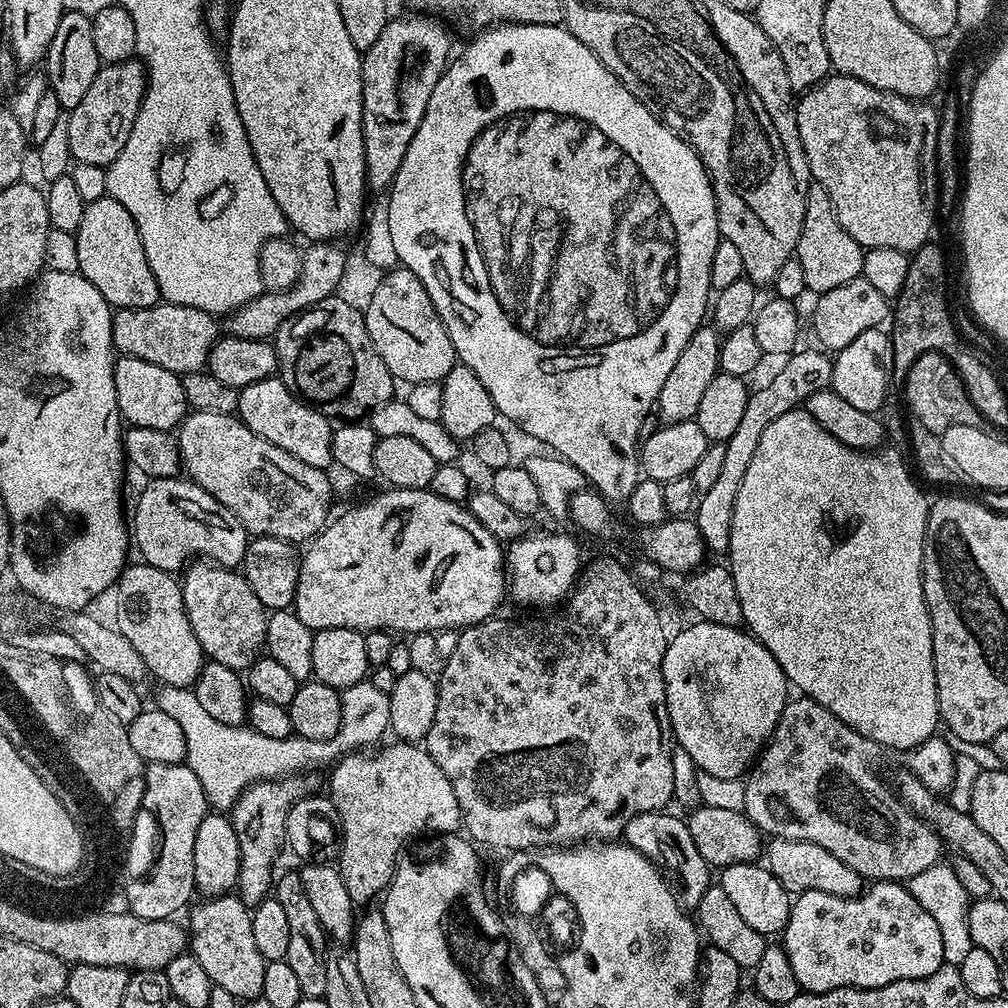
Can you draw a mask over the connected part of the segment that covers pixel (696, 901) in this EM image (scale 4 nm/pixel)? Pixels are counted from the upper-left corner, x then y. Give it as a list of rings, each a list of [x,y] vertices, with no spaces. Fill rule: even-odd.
[[[664,810],[638,814],[626,822],[622,836],[629,848],[641,852],[650,863],[660,869],[680,907],[695,910],[702,902],[702,894],[706,894],[713,883],[714,876],[702,854],[698,854],[698,846],[694,846],[694,838],[690,838],[687,823],[681,817],[679,820],[676,816],[667,816],[668,814]]]

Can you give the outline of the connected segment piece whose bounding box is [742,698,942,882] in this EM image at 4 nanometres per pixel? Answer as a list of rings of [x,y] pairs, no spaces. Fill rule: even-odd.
[[[807,698],[789,699],[770,743],[743,781],[742,811],[761,833],[781,840],[814,842],[834,854],[838,862],[846,862],[850,870],[858,870],[865,881],[907,882],[914,874],[941,863],[942,841],[895,795],[883,800],[876,793],[880,784],[875,774],[868,772],[872,768],[868,760],[874,759],[876,752],[875,742],[830,714],[826,706]]]

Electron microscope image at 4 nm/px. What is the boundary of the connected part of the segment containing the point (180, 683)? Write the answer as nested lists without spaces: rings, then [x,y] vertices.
[[[143,562],[129,563],[121,572],[119,580],[114,585],[116,592],[116,620],[114,626],[138,650],[142,662],[146,662],[149,673],[160,679],[161,685],[170,688],[187,688],[195,685],[203,670],[206,657],[198,638],[194,638],[194,630],[190,626],[190,618],[186,618],[184,605],[184,589],[181,581],[173,573],[163,572],[154,566]]]

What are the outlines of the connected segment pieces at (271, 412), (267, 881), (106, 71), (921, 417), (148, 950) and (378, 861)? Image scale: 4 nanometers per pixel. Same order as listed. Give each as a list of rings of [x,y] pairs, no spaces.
[[[279,378],[254,382],[239,389],[238,392],[238,418],[247,428],[254,430],[254,434],[266,438],[274,446],[286,450],[286,454],[294,454],[298,462],[306,462],[306,466],[328,470],[334,464],[332,459],[334,424],[331,424],[333,421],[327,415],[324,417],[320,412],[323,411],[319,407],[305,402]]]
[[[291,774],[274,780],[257,780],[244,789],[230,809],[234,834],[238,834],[240,847],[240,869],[236,878],[235,891],[241,902],[249,906],[261,904],[269,899],[274,888],[272,863],[280,856],[280,847],[285,847],[286,818],[290,810],[306,794],[305,777]]]
[[[139,59],[123,60],[100,67],[82,102],[78,102],[78,106],[67,113],[73,161],[107,169],[114,158],[122,154],[122,146],[126,146],[126,138],[130,138],[130,130],[134,130],[134,122],[147,91],[148,73]]]
[[[927,352],[919,356],[914,366],[910,366],[908,377],[902,381],[902,388],[904,400],[912,411],[911,419],[922,422],[926,429],[934,433],[943,434],[950,430],[950,426],[974,426],[982,429],[989,427],[988,420],[969,398],[964,379],[951,360],[940,352]]]
[[[127,910],[92,912],[69,920],[54,918],[54,946],[50,946],[50,952],[72,966],[89,964],[158,972],[174,962],[174,958],[185,955],[189,947],[190,936],[185,925],[176,923],[175,919],[140,920]]]
[[[393,742],[389,748],[384,748],[381,752],[376,752],[373,756],[362,756],[366,754],[345,754],[331,765],[332,777],[329,778],[328,784],[332,787],[330,791],[330,799],[332,805],[336,808],[336,816],[340,820],[340,850],[338,853],[338,869],[341,874],[342,881],[346,886],[346,891],[350,894],[356,906],[368,906],[373,903],[372,900],[381,895],[392,883],[392,876],[396,872],[396,866],[401,859],[400,851],[404,848],[404,843],[407,840],[415,838],[419,832],[452,832],[455,828],[461,827],[462,821],[460,818],[460,807],[458,806],[458,798],[454,798],[454,790],[450,786],[450,778],[446,778],[446,774],[442,774],[442,766],[438,766],[438,762],[434,762],[434,758],[430,758],[427,748],[419,743],[403,743]]]

